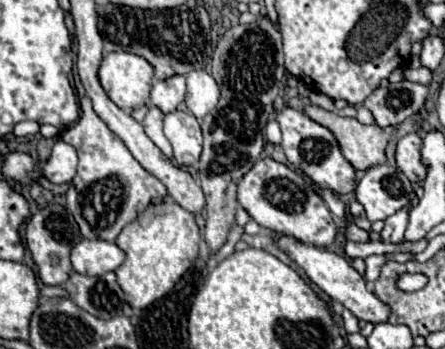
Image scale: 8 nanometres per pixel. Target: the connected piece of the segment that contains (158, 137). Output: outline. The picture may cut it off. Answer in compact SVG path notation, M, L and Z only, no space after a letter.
M151 106L149 112L147 112L147 116L145 116L145 120L143 120L143 128L145 128L145 134L155 142L155 146L161 148L161 152L167 158L171 158L173 156L171 144L169 144L169 140L163 134L163 118L165 118L165 114L159 108Z

